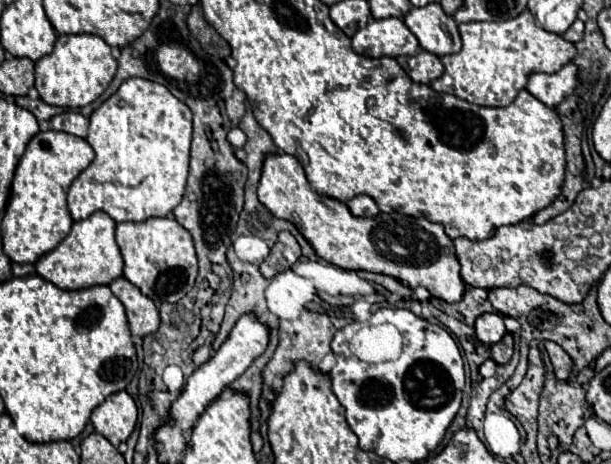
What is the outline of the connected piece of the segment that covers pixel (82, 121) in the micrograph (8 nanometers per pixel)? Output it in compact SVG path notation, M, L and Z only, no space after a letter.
M65 111L61 115L55 115L49 119L49 127L53 131L65 131L77 137L87 137L87 129L89 129L89 119L83 117L81 113L75 111Z

